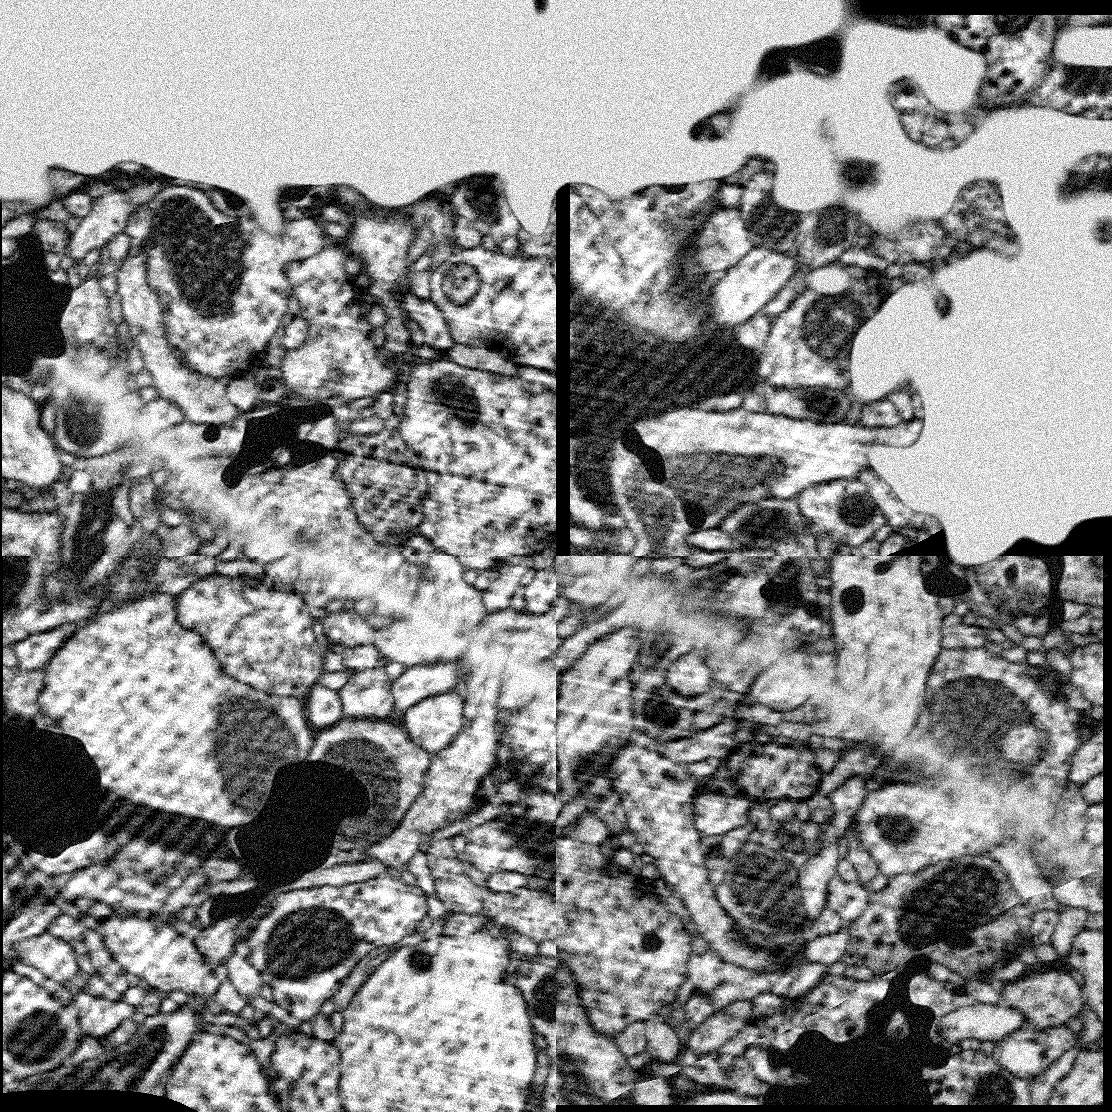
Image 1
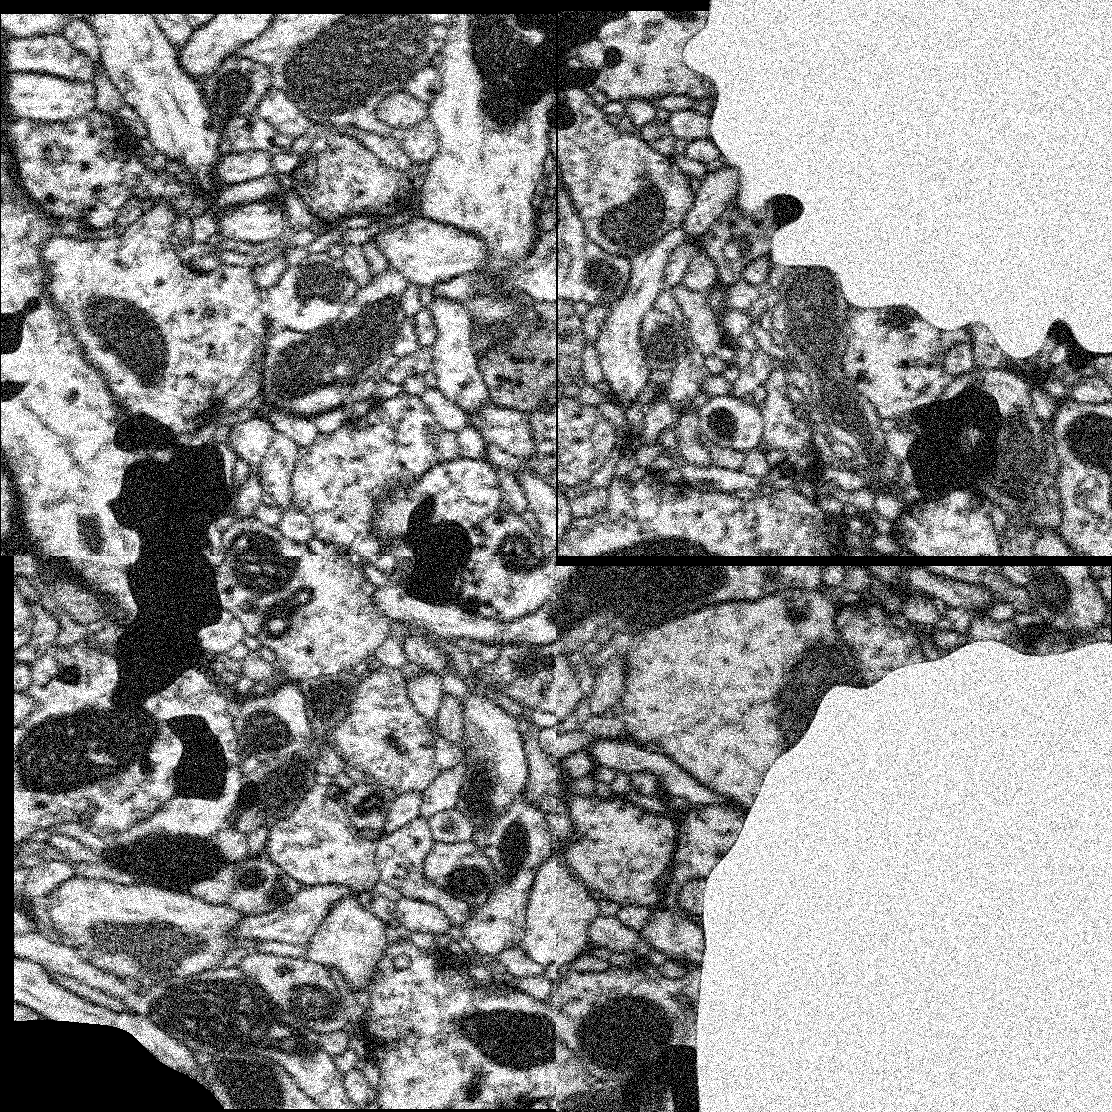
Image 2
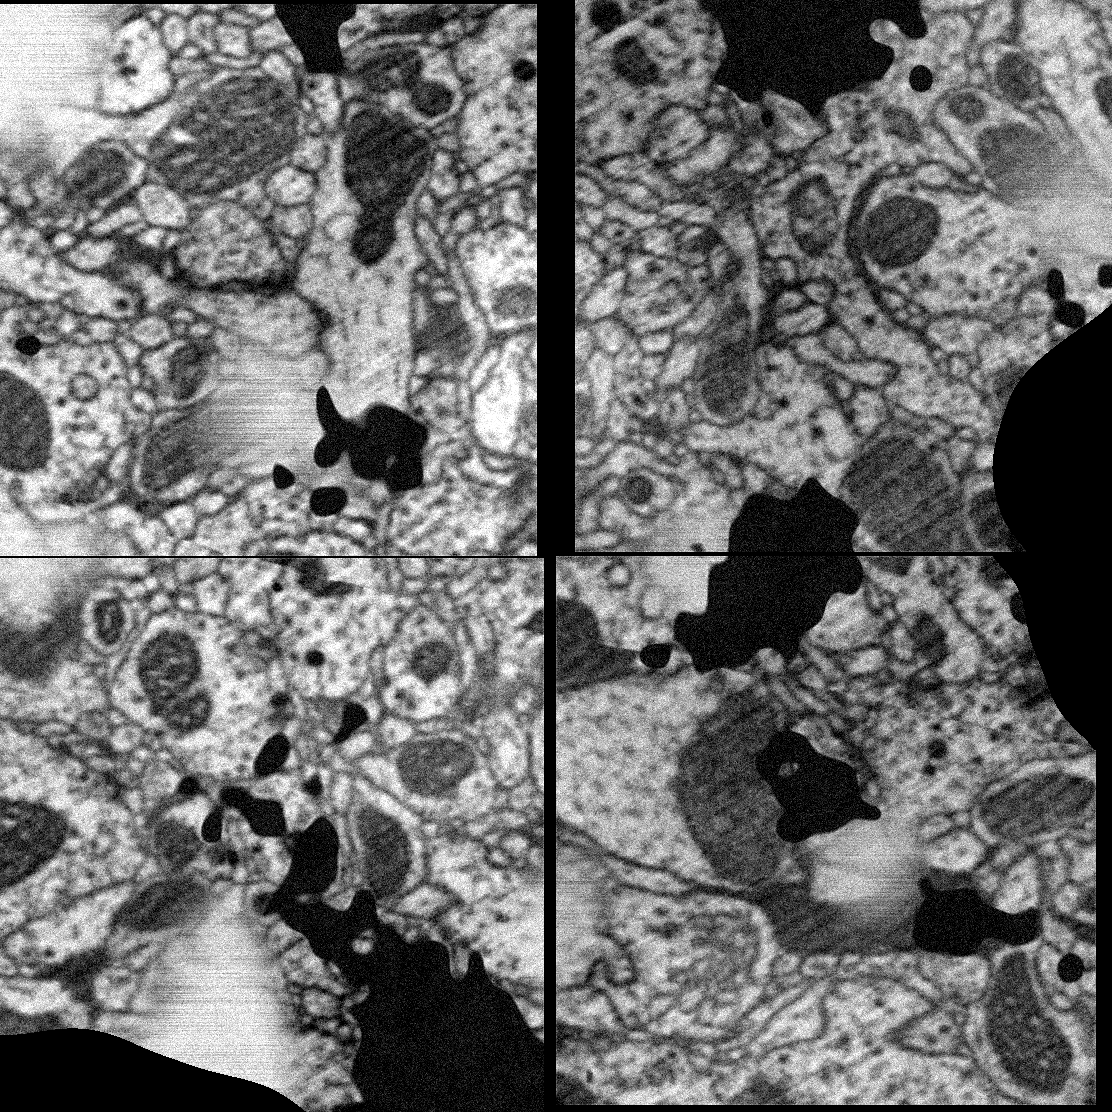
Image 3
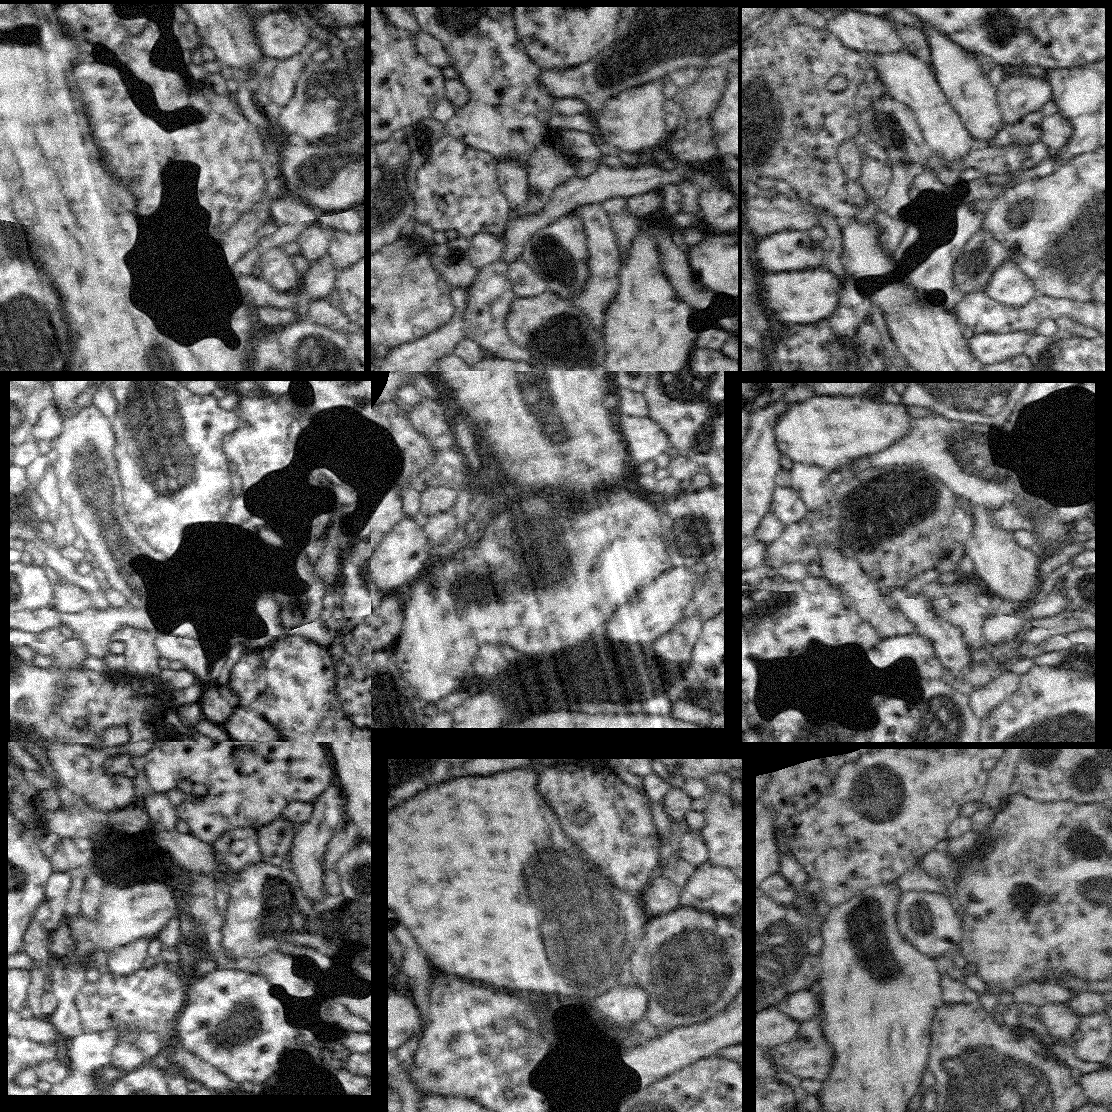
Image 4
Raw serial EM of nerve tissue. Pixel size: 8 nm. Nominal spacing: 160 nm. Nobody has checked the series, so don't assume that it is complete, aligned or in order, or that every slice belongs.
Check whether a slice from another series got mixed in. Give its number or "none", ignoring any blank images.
none

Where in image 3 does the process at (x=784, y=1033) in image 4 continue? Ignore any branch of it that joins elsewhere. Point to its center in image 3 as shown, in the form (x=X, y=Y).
(x=289, y=186)

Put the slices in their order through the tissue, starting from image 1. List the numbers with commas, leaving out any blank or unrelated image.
1, 4, 2, 3

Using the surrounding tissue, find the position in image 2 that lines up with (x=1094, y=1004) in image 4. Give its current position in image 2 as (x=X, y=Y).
(x=710, y=95)

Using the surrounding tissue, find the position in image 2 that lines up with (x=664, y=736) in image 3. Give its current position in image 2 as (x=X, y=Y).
(x=748, y=665)

